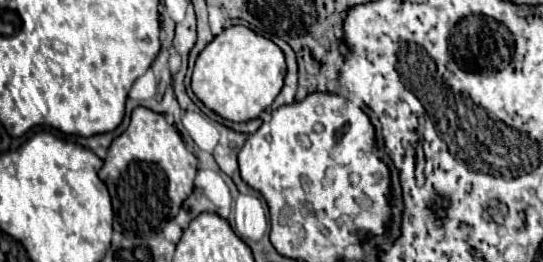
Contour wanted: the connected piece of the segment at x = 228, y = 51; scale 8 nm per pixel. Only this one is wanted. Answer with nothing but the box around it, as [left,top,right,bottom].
[191,25,285,123]

